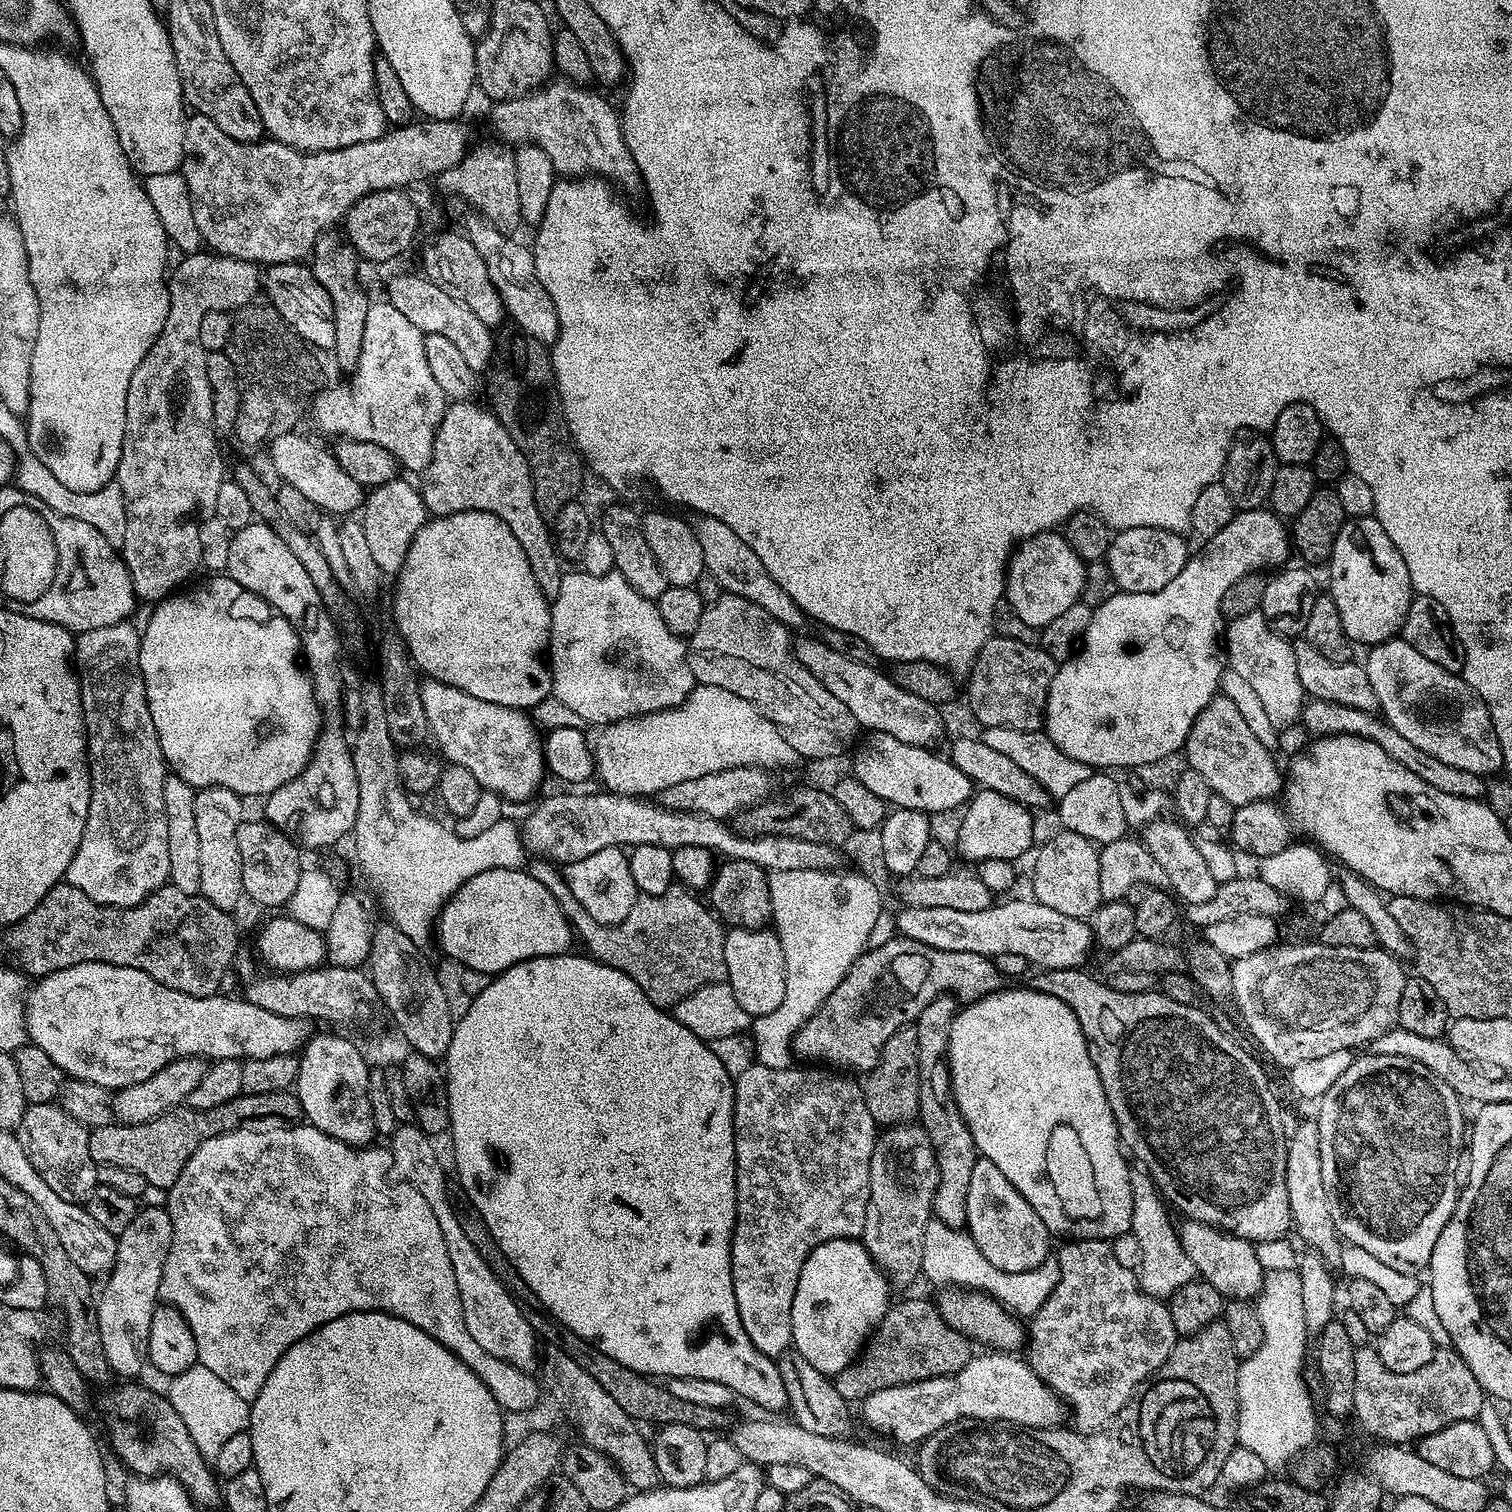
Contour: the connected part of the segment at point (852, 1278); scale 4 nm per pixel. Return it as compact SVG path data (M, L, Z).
M859 1239L831 1240L818 1246L806 1258L802 1266L802 1274L798 1278L798 1290L794 1290L794 1306L792 1307L792 1348L814 1370L822 1370L829 1378L834 1378L846 1366L860 1355L868 1337L876 1331L882 1318L888 1313L890 1281L873 1262L872 1255L864 1249Z

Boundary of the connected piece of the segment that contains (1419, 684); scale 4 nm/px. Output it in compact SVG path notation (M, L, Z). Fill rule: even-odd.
M1403 638L1387 640L1381 644L1373 644L1367 649L1368 660L1363 661L1366 674L1370 678L1370 686L1374 686L1376 703L1383 719L1402 738L1406 738L1418 746L1418 750L1426 750L1426 754L1434 754L1434 758L1446 762L1446 766L1458 766L1458 770L1470 770L1470 774L1481 778L1489 778L1499 773L1504 766L1502 748L1498 746L1498 738L1492 729L1487 704L1480 700L1480 693L1464 681L1463 675L1438 666L1438 662L1430 662L1423 654L1418 654L1410 642Z

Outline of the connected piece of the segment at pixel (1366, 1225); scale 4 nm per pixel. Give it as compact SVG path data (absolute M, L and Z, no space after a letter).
M1357 1055L1352 1061L1350 1070L1326 1090L1326 1094L1318 1101L1320 1116L1315 1117L1320 1135L1320 1149L1322 1150L1322 1183L1326 1186L1326 1198L1330 1198L1330 1214L1334 1218L1334 1226L1337 1232L1349 1245L1362 1247L1369 1254L1390 1266L1393 1270L1403 1274L1417 1275L1423 1273L1428 1267L1430 1258L1434 1254L1434 1242L1438 1242L1438 1234L1450 1222L1452 1211L1456 1209L1458 1199L1458 1180L1456 1184L1456 1171L1460 1168L1460 1143L1466 1140L1466 1120L1464 1124L1464 1112L1462 1101L1442 1078L1438 1078L1422 1062L1414 1062L1410 1058L1394 1058L1393 1056L1368 1056Z

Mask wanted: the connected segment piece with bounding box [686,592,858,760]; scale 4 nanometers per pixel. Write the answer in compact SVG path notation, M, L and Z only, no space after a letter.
M724 592L718 598L718 602L705 607L702 622L698 622L698 630L694 630L694 634L687 637L687 661L697 685L718 686L722 690L730 690L730 694L738 694L738 698L746 698L746 702L753 704L763 716L774 722L774 726L780 728L786 742L790 742L790 746L794 746L799 757L804 759L805 756L808 760L828 760L831 756L840 756L844 751L847 750L848 752L857 743L858 725L854 714L850 714L850 710L846 710L846 706L842 706L842 702L838 702L838 698L834 698L834 694L830 694L830 690L826 690L826 686L822 686L822 682L818 682L818 678L814 678L814 674L810 674L810 670L806 670L806 666L802 666L802 662L798 662L794 651L793 637L788 636L791 636L789 629L785 628L783 624L779 624L770 614L766 614L766 610L762 610L762 606L754 606L754 602L750 602L746 598L738 598L734 594Z

